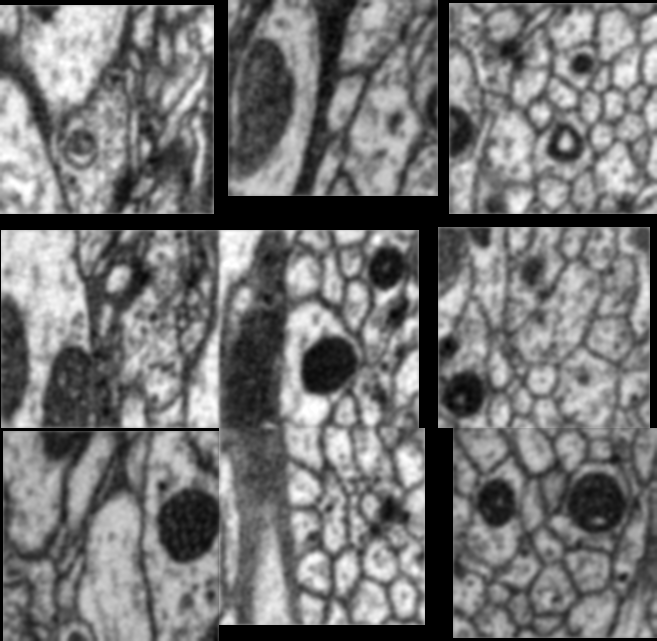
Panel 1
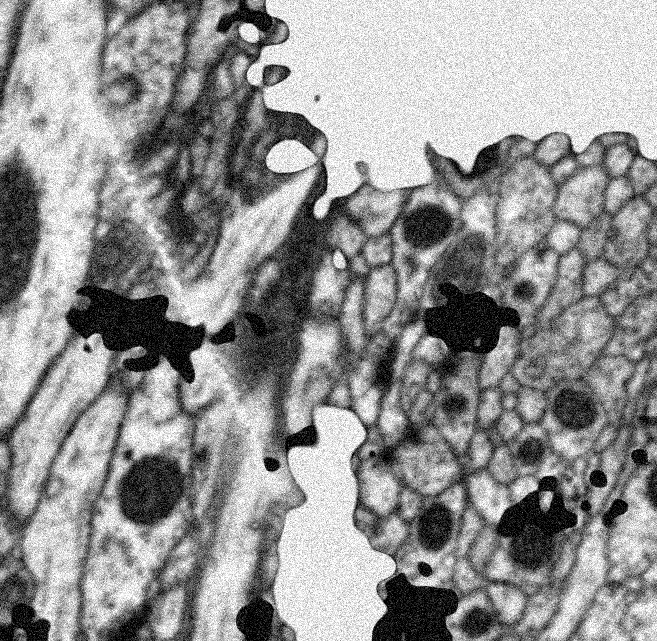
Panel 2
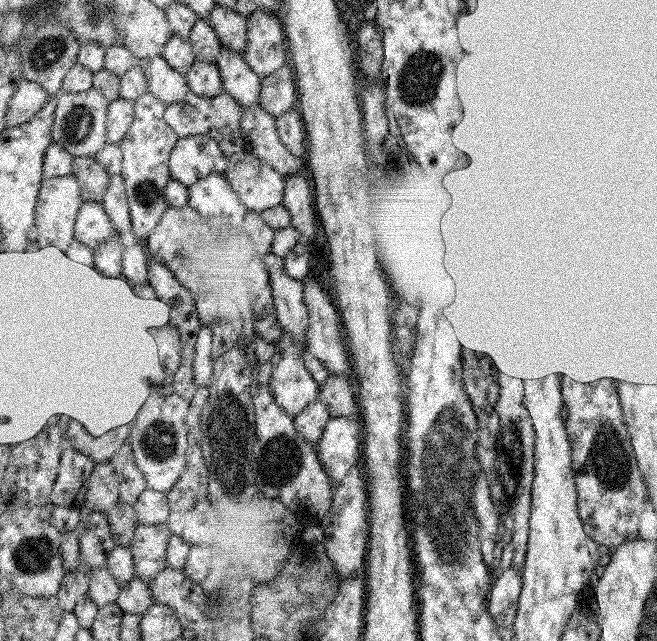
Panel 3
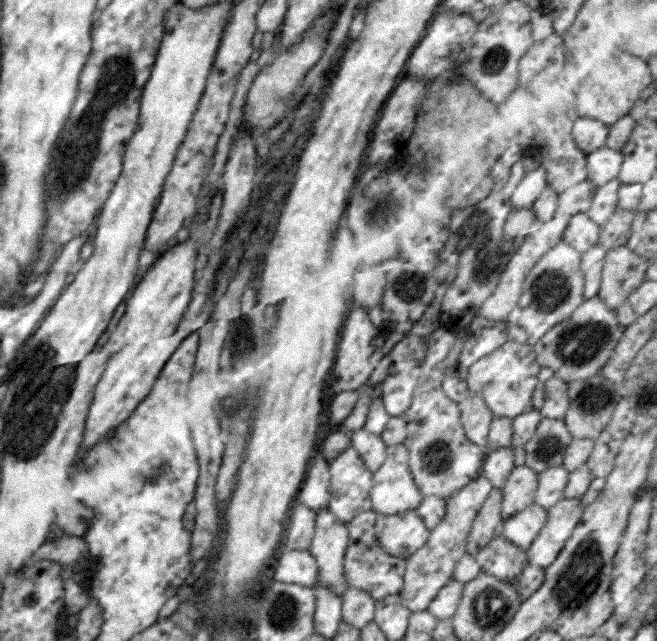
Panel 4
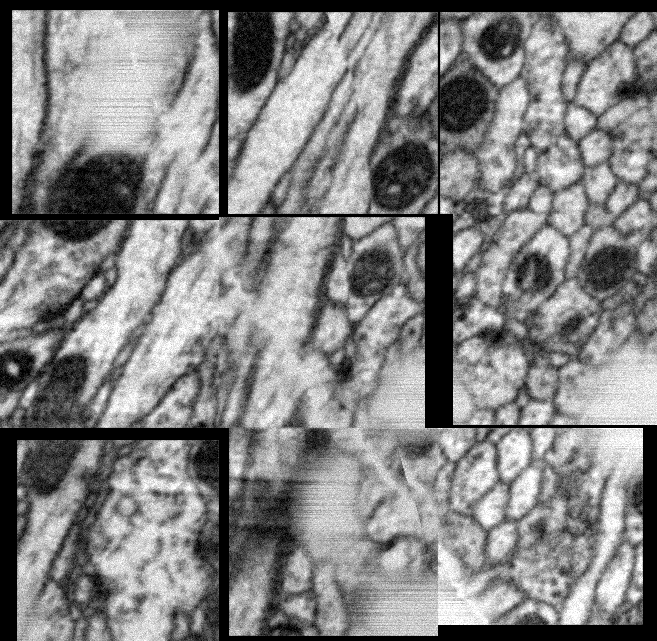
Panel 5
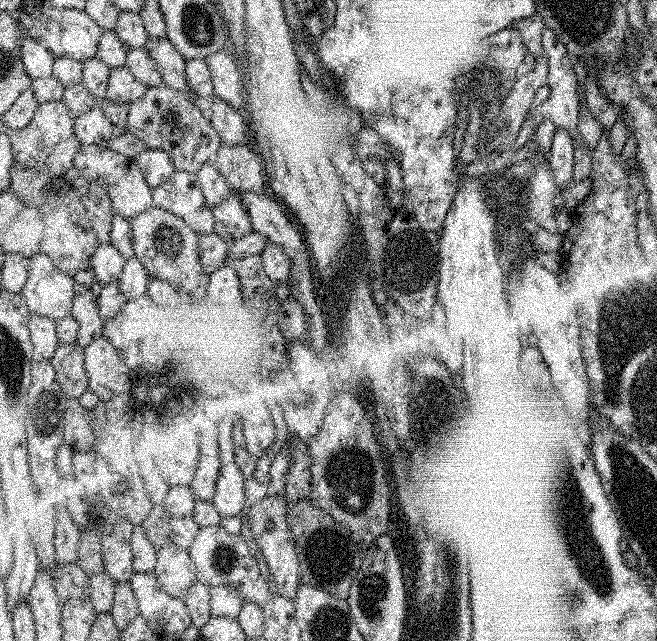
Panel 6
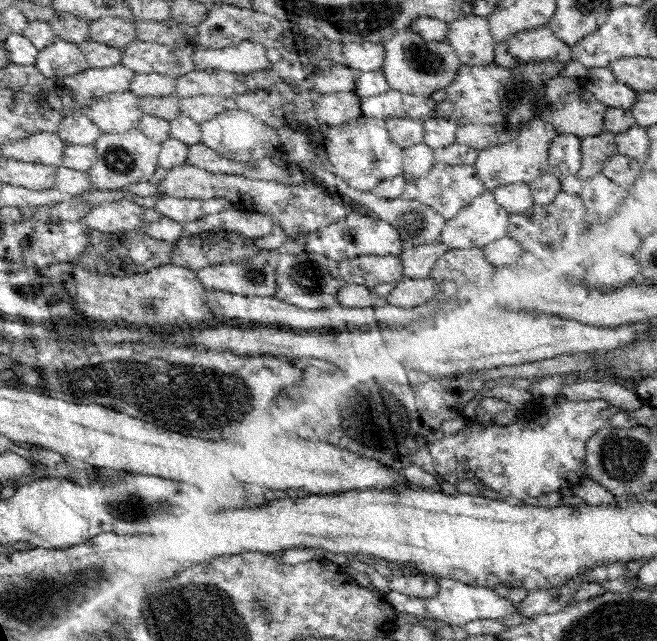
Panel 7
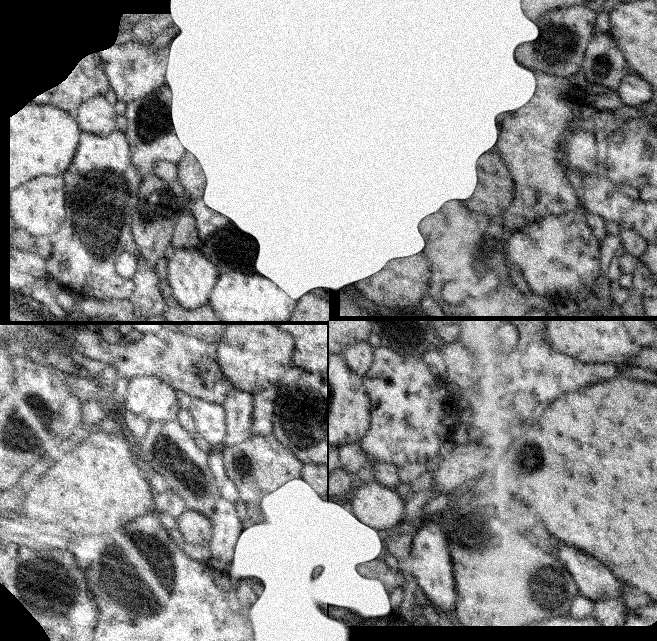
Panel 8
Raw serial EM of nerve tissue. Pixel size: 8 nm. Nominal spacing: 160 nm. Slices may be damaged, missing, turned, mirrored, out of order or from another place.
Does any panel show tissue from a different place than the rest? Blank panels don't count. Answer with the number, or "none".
8

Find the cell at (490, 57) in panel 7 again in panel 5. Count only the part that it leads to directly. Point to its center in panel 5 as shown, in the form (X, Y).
(489, 512)

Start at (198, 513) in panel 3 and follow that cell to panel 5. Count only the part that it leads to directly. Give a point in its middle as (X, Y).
(528, 217)

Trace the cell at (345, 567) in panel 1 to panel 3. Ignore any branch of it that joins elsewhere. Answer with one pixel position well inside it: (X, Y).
(231, 29)

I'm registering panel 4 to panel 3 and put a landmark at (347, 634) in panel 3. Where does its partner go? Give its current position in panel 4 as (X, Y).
(422, 55)

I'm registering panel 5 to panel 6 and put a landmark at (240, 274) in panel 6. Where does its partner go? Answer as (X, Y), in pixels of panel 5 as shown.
(352, 418)

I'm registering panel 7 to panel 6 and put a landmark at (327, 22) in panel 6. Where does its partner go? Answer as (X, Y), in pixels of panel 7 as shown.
(627, 393)

